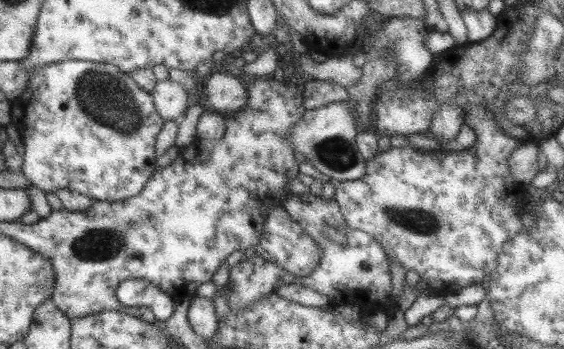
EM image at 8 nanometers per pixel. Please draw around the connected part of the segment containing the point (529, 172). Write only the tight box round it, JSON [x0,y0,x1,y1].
[508,142,540,186]

